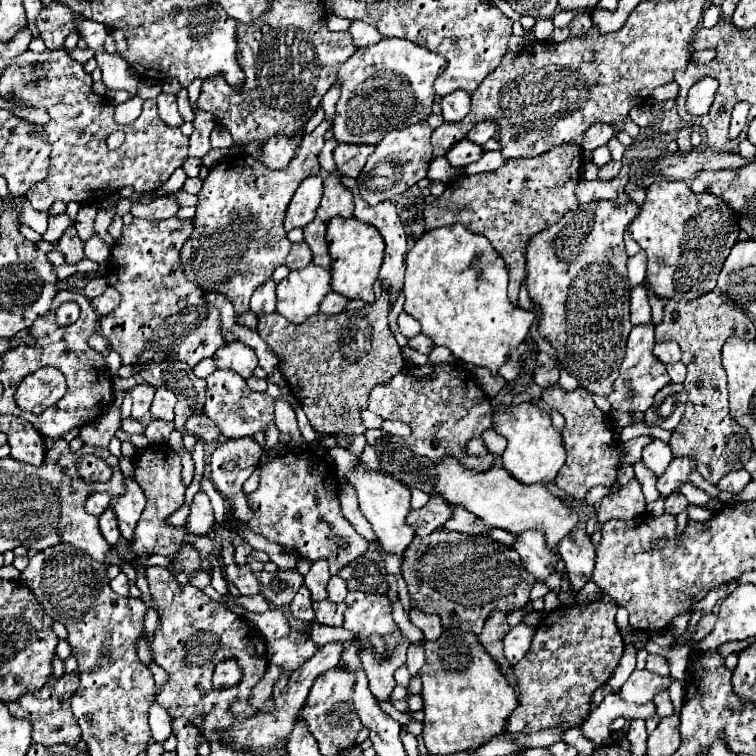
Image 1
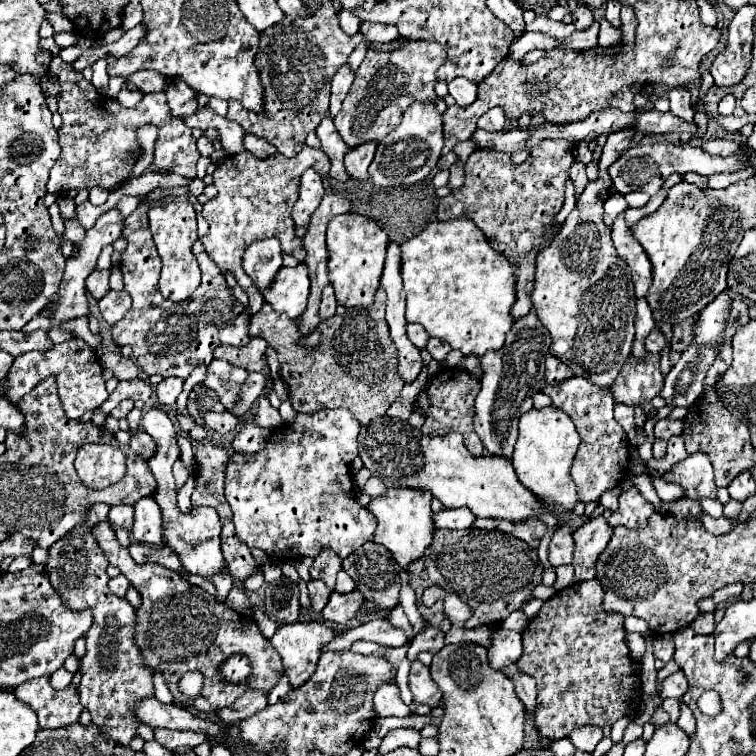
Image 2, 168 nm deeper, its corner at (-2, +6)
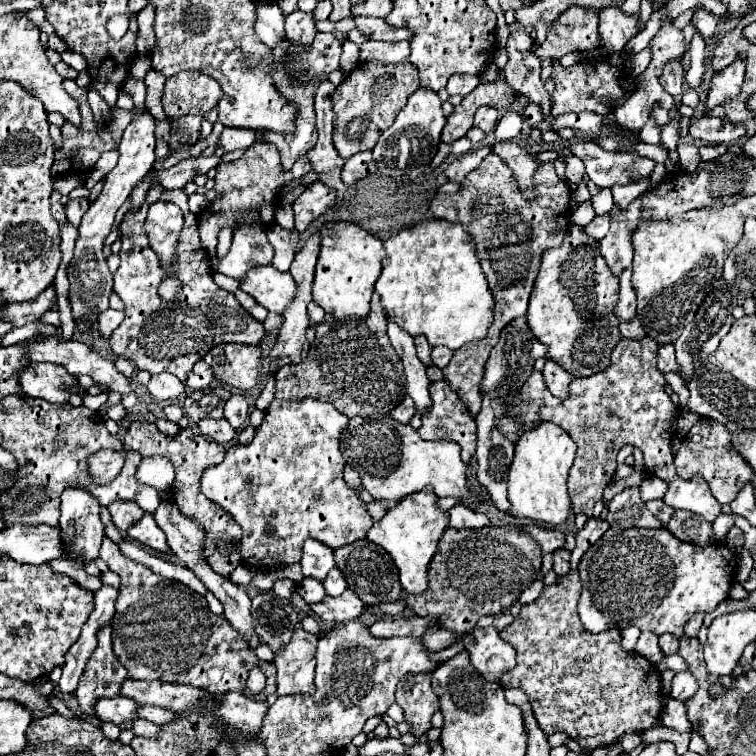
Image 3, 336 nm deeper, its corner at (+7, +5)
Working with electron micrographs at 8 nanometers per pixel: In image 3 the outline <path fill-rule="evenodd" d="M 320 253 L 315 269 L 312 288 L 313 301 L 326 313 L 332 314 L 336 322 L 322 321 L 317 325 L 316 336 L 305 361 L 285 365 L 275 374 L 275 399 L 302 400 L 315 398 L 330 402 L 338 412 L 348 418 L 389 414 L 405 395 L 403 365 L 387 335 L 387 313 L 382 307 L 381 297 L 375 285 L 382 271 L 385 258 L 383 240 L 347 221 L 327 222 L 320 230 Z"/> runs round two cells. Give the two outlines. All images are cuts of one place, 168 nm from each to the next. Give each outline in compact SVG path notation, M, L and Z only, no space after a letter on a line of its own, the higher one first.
M347 221L327 222L320 230L320 253L312 288L313 301L336 319L362 318L370 312L370 300L385 258L383 240Z
M374 291L370 312L362 318L348 317L317 325L316 336L305 361L285 365L275 374L275 399L315 398L330 402L348 418L389 414L405 395L403 365L387 335L387 313Z

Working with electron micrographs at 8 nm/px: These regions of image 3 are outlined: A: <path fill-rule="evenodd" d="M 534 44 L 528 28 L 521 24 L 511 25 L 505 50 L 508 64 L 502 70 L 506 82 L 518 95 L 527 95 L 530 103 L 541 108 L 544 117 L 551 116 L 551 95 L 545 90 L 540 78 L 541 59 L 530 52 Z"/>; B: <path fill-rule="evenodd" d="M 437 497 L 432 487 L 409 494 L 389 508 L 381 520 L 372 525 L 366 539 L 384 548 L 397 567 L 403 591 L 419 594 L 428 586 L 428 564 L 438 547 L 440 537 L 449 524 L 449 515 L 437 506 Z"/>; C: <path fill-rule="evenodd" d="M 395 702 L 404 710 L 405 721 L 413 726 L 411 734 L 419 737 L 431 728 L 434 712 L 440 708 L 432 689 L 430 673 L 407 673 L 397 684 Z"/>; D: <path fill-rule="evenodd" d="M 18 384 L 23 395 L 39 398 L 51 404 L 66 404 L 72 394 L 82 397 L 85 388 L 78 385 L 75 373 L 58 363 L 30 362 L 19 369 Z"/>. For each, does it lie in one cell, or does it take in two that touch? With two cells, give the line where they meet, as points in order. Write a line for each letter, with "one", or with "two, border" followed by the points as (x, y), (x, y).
A: one
B: one
C: one
D: one

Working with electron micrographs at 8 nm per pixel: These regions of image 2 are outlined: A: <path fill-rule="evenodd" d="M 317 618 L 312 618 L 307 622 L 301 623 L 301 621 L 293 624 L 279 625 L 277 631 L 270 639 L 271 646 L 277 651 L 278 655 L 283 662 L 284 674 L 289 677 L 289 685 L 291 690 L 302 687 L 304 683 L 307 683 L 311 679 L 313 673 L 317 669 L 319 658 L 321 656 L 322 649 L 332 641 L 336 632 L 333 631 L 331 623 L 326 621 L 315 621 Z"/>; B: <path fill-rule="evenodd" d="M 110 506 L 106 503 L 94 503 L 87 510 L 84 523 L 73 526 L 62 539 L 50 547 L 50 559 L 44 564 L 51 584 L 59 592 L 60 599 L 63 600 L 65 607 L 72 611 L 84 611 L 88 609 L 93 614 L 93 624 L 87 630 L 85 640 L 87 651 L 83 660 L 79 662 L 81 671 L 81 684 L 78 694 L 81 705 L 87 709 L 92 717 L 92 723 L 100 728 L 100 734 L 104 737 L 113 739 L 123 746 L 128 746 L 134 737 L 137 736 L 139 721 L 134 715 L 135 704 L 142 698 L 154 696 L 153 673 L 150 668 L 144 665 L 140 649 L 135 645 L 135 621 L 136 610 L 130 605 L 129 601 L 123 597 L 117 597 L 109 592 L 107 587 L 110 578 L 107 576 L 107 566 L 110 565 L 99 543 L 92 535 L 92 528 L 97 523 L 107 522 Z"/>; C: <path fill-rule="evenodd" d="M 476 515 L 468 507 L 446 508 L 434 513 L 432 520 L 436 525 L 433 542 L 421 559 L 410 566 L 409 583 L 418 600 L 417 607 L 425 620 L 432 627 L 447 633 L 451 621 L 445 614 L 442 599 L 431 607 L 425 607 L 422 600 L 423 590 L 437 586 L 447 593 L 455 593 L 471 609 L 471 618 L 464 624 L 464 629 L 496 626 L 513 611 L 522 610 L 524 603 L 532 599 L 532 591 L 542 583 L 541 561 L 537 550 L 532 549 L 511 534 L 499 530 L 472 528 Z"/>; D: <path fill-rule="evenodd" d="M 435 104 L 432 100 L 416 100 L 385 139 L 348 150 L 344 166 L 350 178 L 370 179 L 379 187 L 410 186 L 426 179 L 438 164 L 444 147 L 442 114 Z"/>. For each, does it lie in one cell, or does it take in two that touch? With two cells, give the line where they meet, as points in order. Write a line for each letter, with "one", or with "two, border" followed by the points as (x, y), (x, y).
A: one
B: one
C: two, border (436, 528), (454, 529), (471, 528)
D: two, border (378, 142), (372, 161), (367, 169), (370, 178)

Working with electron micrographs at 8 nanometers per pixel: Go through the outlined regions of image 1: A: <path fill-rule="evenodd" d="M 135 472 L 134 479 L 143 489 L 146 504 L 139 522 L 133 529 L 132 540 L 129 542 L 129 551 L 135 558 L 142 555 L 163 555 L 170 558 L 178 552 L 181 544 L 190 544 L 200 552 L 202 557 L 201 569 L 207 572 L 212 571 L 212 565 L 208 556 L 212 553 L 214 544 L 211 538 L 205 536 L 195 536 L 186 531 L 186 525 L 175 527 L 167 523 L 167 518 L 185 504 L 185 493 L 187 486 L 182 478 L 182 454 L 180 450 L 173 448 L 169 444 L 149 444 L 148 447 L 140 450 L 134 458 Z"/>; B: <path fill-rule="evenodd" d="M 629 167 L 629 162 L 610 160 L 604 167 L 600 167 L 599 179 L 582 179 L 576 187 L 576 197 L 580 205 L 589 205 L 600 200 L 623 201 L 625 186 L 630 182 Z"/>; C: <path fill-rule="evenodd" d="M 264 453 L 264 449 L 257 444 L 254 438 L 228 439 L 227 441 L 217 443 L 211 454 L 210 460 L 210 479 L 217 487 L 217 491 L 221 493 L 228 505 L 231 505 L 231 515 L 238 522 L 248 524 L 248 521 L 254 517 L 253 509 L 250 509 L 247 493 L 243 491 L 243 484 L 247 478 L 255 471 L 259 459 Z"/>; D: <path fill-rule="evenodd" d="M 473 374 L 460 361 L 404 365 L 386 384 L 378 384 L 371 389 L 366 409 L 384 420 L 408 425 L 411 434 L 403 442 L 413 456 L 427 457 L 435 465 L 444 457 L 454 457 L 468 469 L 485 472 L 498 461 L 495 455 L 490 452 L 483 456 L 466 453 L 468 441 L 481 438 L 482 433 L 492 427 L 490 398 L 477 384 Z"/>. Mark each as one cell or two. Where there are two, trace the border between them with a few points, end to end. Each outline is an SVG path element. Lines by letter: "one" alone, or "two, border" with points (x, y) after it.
A: one
B: two, border (621, 163), (614, 177), (599, 179)
C: one
D: one

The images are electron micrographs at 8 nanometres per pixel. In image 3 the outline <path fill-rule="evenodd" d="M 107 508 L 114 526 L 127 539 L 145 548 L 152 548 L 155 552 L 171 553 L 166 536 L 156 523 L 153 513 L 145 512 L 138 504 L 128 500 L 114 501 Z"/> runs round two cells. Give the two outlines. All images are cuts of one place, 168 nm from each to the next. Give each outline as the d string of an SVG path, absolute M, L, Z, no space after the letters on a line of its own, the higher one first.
M117 500L112 502L108 507L114 526L124 534L126 529L139 520L143 516L144 510L140 509L138 504L129 502L128 500Z
M145 512L134 525L126 529L124 536L145 548L152 548L155 552L171 553L167 547L166 536L160 530L153 513Z

